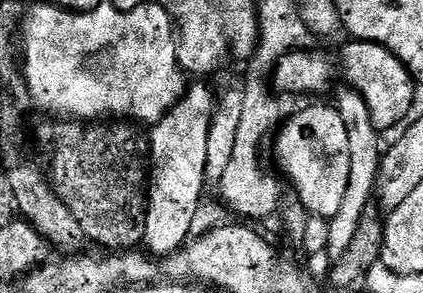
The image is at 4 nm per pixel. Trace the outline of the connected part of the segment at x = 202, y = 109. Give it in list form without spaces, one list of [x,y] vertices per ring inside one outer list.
[[[199,81],[188,86],[183,98],[150,128],[151,163],[147,189],[147,228],[145,247],[152,256],[170,257],[192,238],[191,226],[203,199],[203,186],[209,183],[207,146],[211,119],[216,112],[216,92]]]

